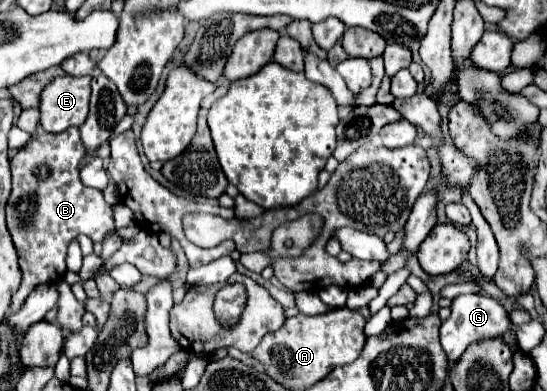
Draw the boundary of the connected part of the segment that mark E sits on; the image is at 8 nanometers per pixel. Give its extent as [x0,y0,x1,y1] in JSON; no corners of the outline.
[40,74,92,132]

